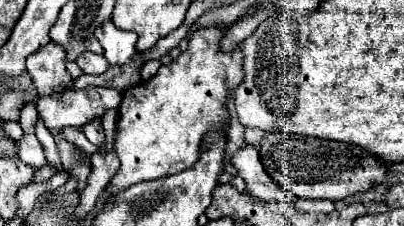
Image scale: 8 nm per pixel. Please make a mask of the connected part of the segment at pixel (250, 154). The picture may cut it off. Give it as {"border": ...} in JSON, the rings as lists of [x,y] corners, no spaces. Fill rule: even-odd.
{"border":[[[246,145],[244,149],[236,151],[232,157],[232,163],[236,165],[238,175],[246,181],[250,195],[254,195],[258,199],[282,201],[282,203],[288,203],[290,207],[294,207],[296,197],[292,193],[286,193],[286,189],[278,189],[278,185],[274,185],[274,181],[270,181],[270,175],[266,173],[266,169],[262,165],[256,147]]]}

